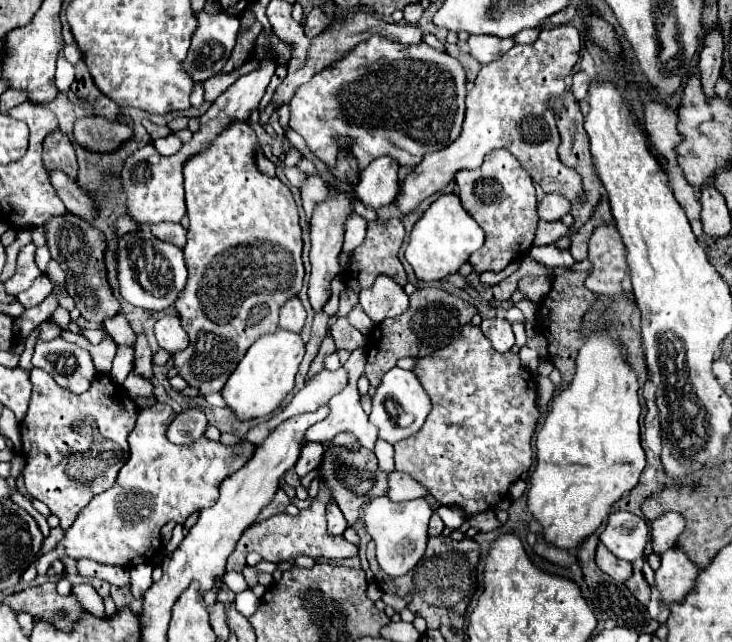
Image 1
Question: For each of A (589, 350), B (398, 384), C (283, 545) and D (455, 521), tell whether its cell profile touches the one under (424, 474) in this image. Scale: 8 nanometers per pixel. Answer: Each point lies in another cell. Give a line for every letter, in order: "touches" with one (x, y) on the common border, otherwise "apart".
A: touches (535, 432)
B: touches (427, 414)
C: apart
D: touches (458, 508)

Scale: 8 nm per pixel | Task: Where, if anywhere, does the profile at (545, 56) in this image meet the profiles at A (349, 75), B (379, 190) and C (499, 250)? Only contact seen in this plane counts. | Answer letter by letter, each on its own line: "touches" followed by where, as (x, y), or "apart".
A: touches (456, 137)
B: touches (396, 193)
C: touches (505, 151)

